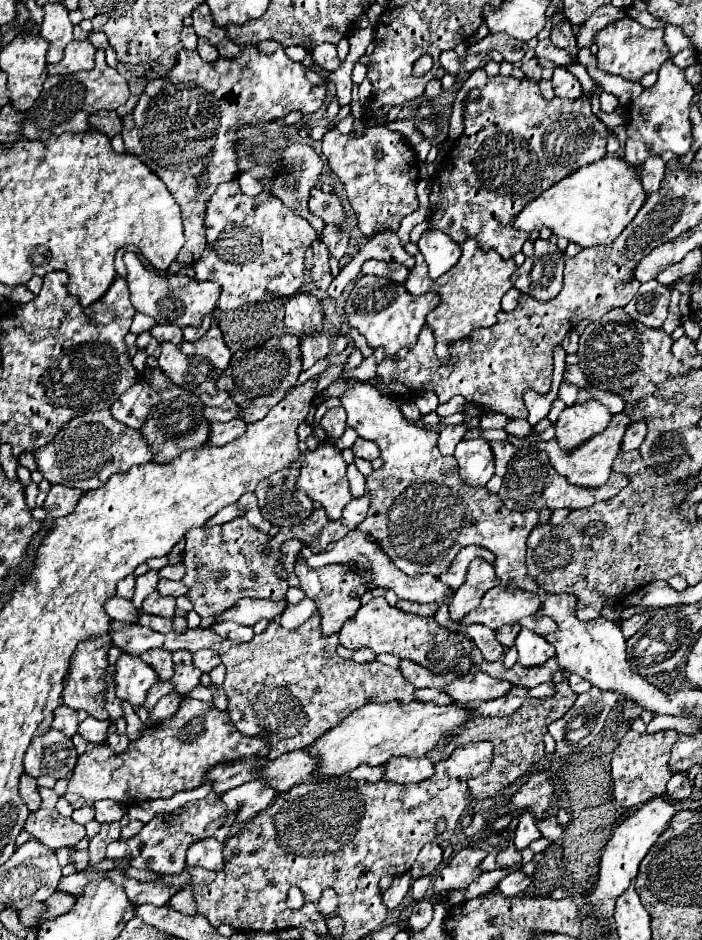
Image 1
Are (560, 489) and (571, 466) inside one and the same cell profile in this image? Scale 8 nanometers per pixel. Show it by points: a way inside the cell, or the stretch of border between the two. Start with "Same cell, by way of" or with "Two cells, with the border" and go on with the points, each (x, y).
Two cells, with the border (547, 453), (553, 469), (559, 475), (565, 477), (571, 485), (577, 487), (601, 487), (601, 485), (607, 482), (609, 475), (613, 471)

